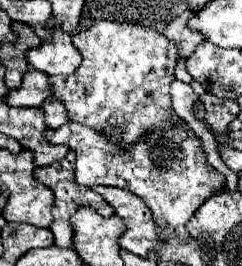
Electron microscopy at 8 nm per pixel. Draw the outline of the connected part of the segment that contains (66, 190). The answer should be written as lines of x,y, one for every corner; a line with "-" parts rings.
69,151
67,155
65,155
65,159
61,159
61,161
55,161
53,165
49,165
49,167
41,167
41,169
37,169
37,181
41,181
41,183
45,183
51,191
53,191
53,195
55,195
55,209
53,209
53,225
49,227
51,231
53,231
53,235
55,235
55,245
59,245
59,247
71,247
71,243
73,243
73,229
71,229
71,221
69,221
69,217
75,213
75,209
77,209
77,205
89,205
89,207
93,207
95,211
101,211
101,215
107,215
107,217
111,217
113,215
113,209
111,209
111,205
101,197
101,195
97,195
95,191
91,191
89,187
81,187
81,185
77,185
75,181
73,181
73,173
75,173
75,169
73,169
73,165
75,165
75,155
73,155
73,151

